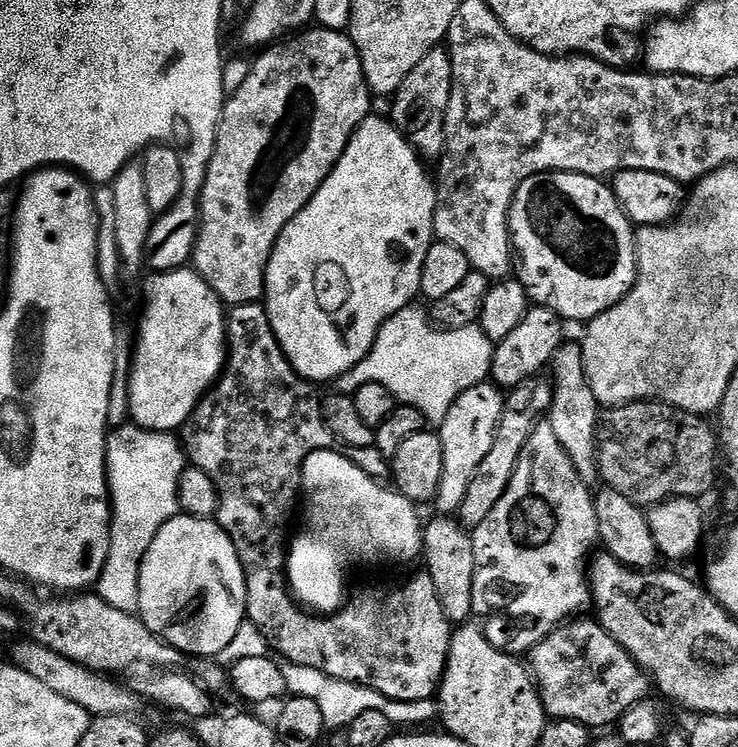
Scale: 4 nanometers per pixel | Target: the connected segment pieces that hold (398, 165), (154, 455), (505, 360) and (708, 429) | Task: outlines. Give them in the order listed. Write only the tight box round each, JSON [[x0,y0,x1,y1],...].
[[264,114,436,386],[94,422,186,613],[491,306,565,390],[596,400,718,508]]

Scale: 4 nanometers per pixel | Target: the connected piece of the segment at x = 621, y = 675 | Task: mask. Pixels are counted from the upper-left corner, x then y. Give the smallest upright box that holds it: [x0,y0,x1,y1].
[530,618,649,730]

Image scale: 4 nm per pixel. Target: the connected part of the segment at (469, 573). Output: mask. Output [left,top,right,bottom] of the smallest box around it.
[422,514,474,626]

